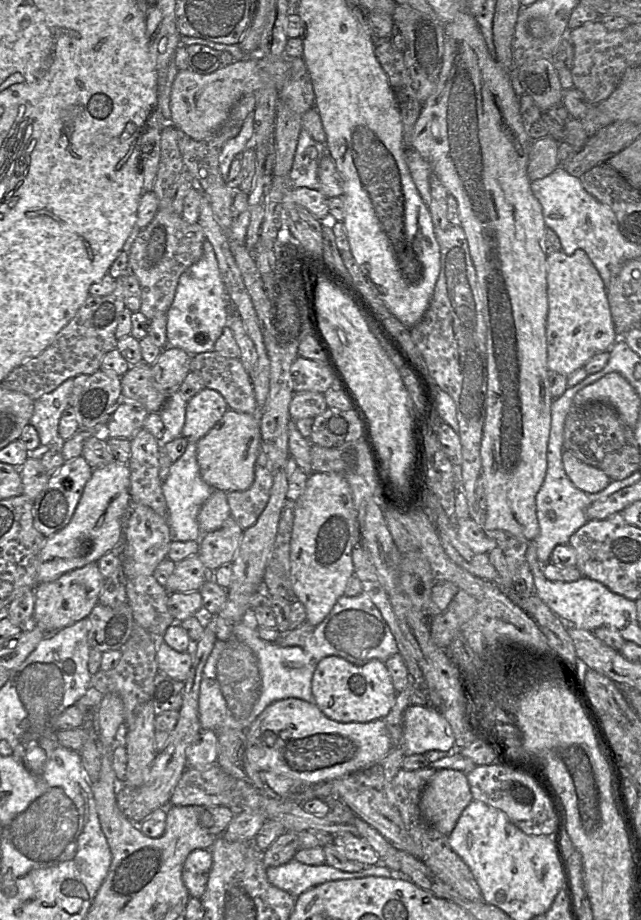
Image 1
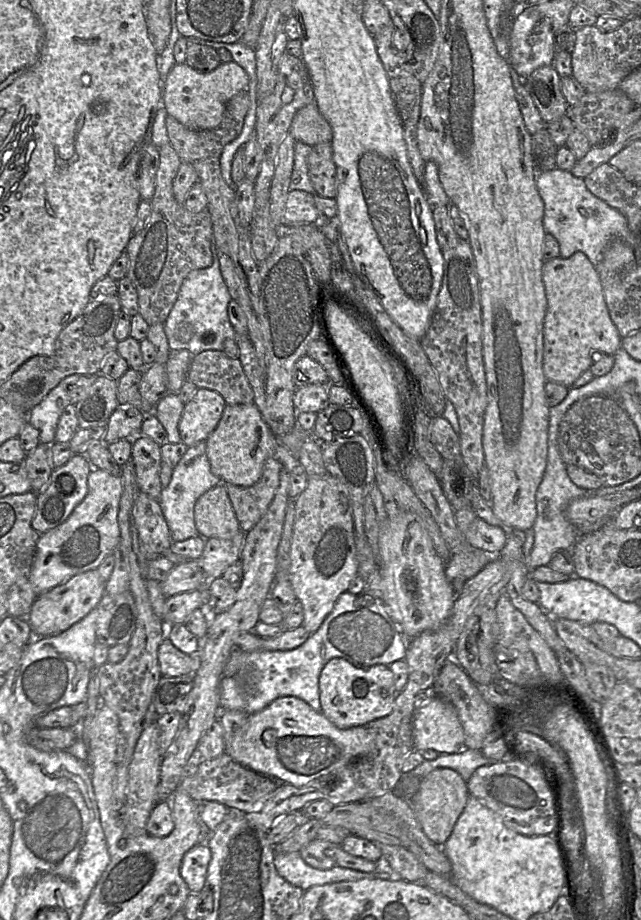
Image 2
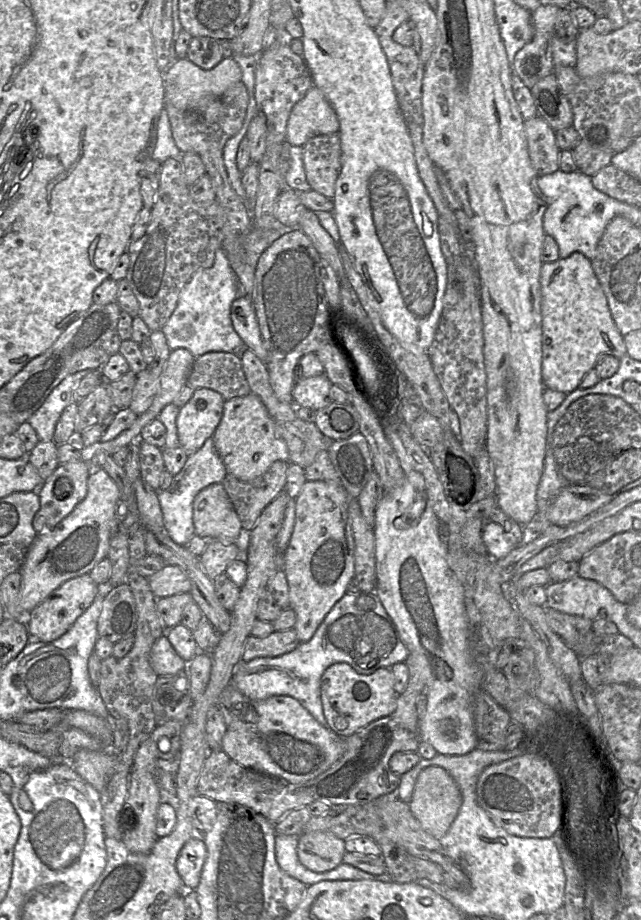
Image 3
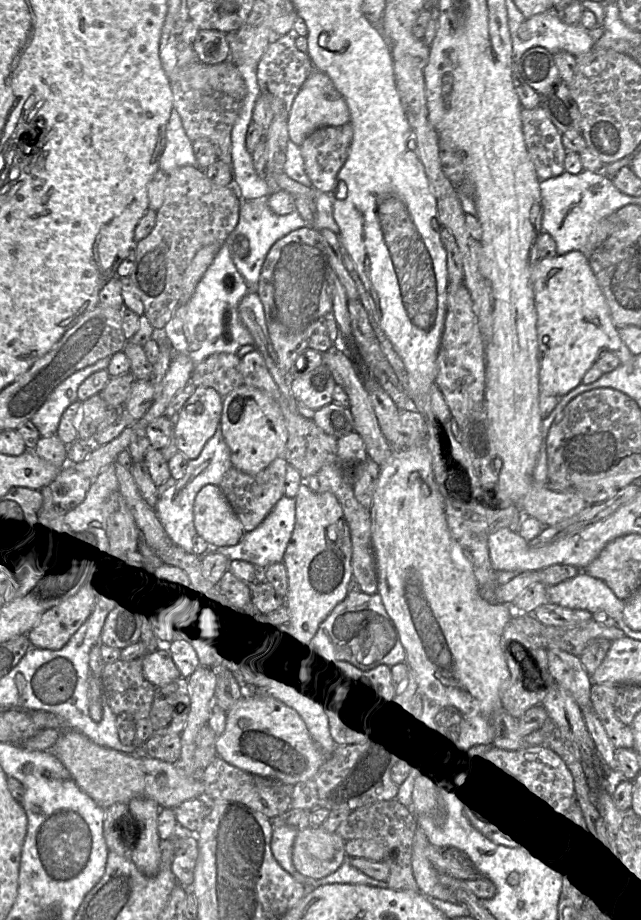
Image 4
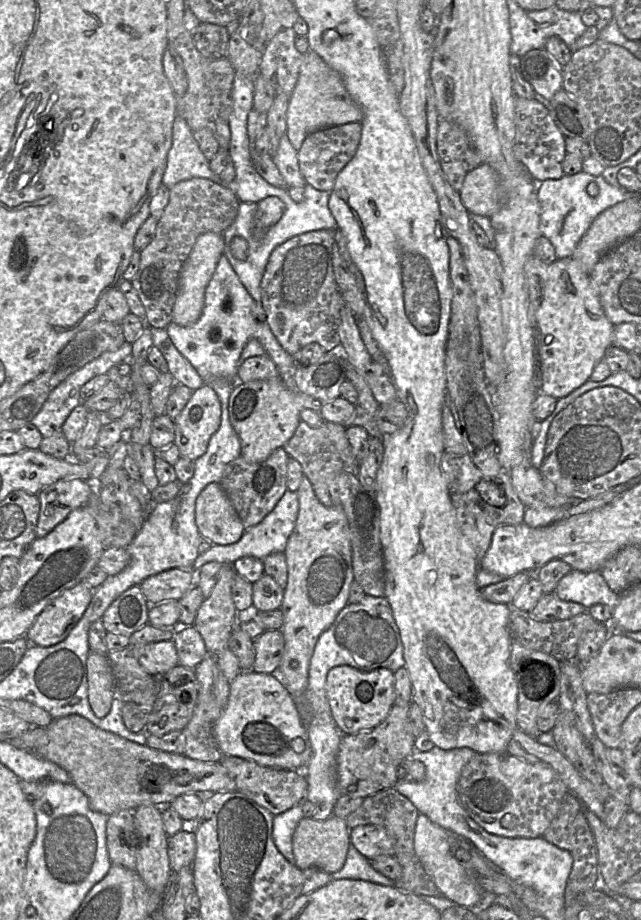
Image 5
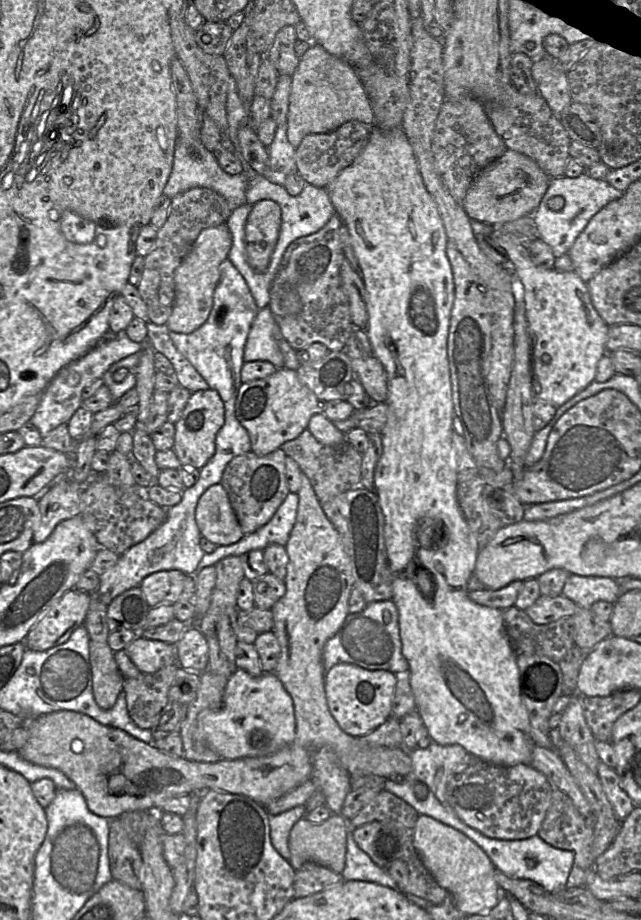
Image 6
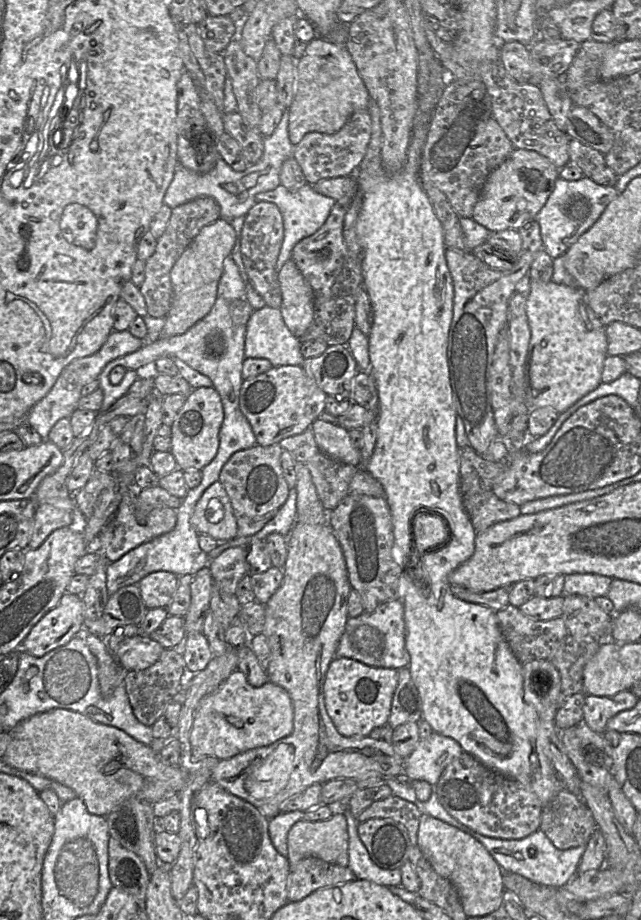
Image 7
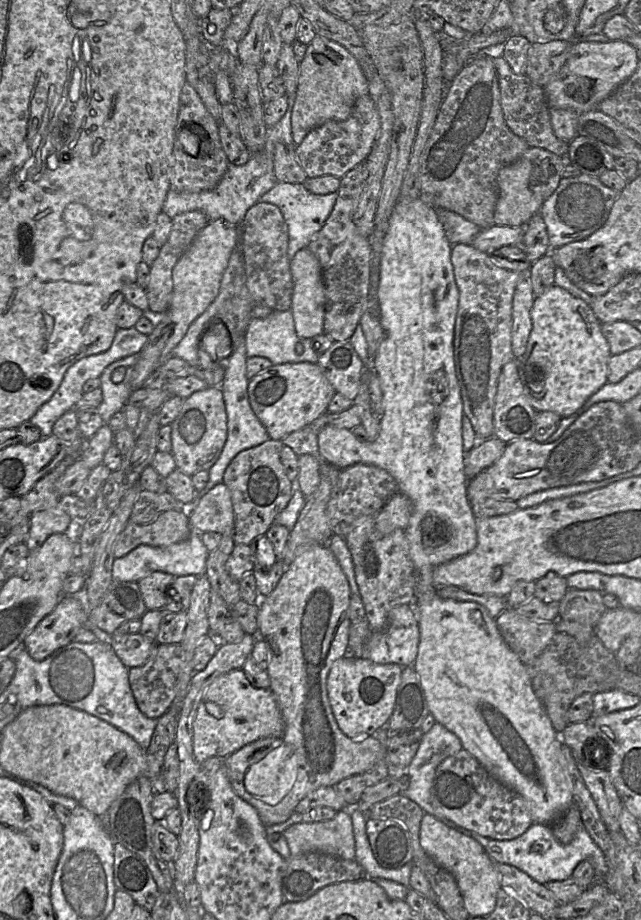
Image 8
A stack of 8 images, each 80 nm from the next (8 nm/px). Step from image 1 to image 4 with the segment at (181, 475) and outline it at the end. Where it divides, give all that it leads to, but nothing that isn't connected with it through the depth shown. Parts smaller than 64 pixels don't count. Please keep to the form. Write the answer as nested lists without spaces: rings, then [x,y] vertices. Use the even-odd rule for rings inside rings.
[[[221,428],[215,432],[214,436],[210,438],[205,444],[201,454],[196,459],[188,461],[188,465],[184,476],[177,480],[176,484],[165,491],[158,499],[155,510],[158,519],[160,520],[166,534],[172,540],[174,544],[181,547],[186,552],[192,552],[194,539],[197,536],[197,532],[194,525],[194,513],[193,506],[197,493],[199,490],[208,484],[219,485],[224,474],[232,467],[231,453],[228,445],[226,444],[221,432]]]

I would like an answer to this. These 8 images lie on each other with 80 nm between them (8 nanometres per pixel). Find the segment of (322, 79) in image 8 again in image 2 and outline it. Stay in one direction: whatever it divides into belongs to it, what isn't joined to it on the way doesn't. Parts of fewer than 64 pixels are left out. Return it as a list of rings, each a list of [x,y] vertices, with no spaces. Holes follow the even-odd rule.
[[[315,102],[296,112],[289,133],[296,142],[302,142],[309,146],[332,140],[331,126],[319,112]]]

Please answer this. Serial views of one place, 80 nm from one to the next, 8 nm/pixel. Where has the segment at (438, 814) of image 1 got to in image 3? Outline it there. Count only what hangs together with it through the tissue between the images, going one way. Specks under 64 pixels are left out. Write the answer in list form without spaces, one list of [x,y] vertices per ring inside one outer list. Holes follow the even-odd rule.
[[[429,766],[419,773],[409,806],[420,826],[434,838],[439,840],[447,833],[461,804],[460,789],[445,769],[439,766]]]

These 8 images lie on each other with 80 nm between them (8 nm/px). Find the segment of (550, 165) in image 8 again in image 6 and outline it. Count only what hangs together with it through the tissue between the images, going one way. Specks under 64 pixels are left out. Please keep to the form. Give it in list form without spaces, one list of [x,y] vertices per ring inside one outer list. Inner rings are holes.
[[[506,150],[484,167],[470,184],[462,206],[470,219],[500,226],[533,215],[548,188],[550,177],[530,157]]]

